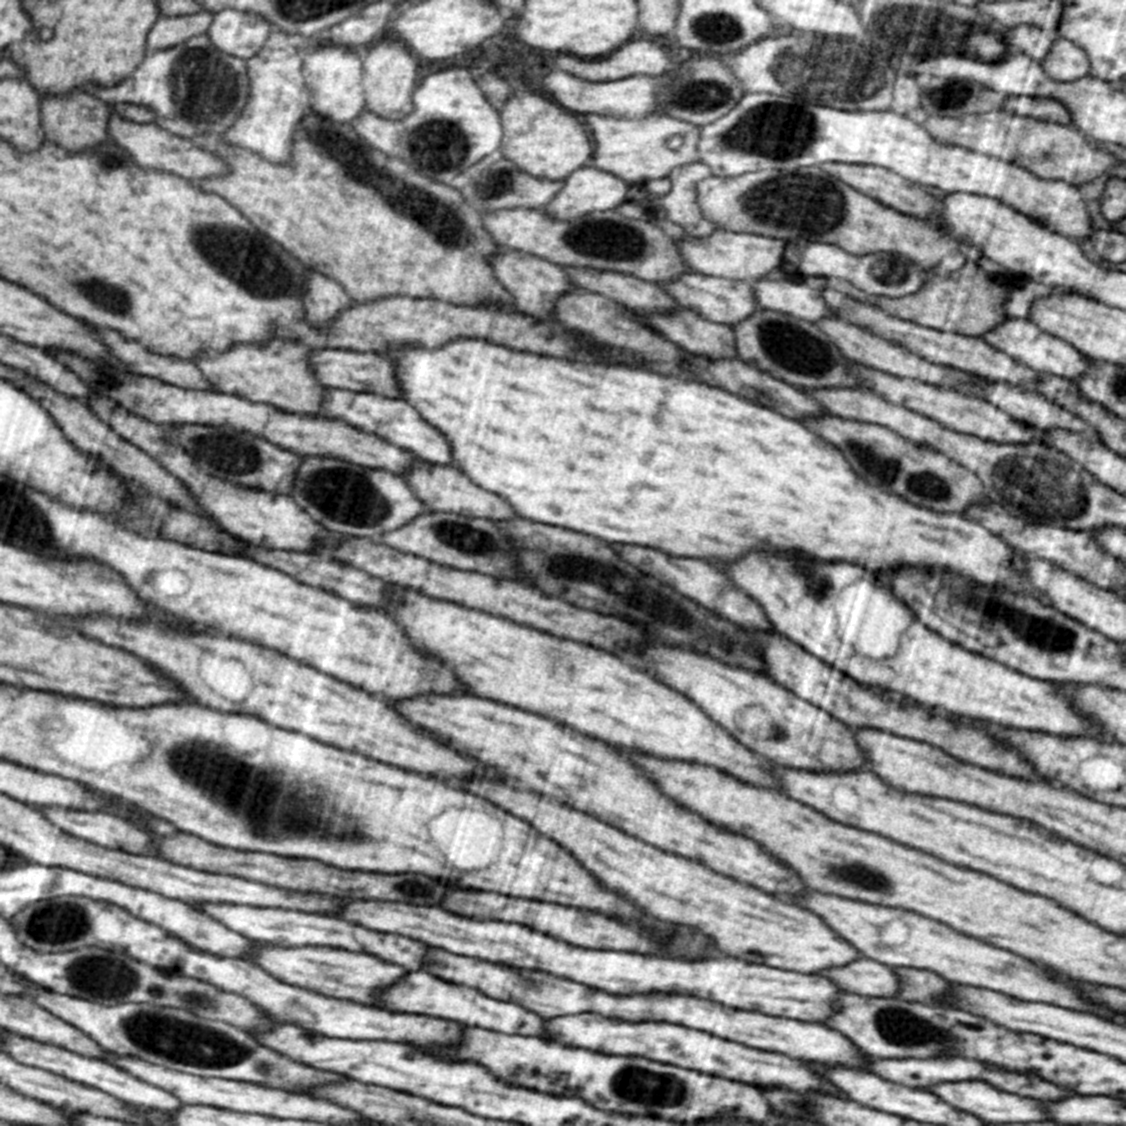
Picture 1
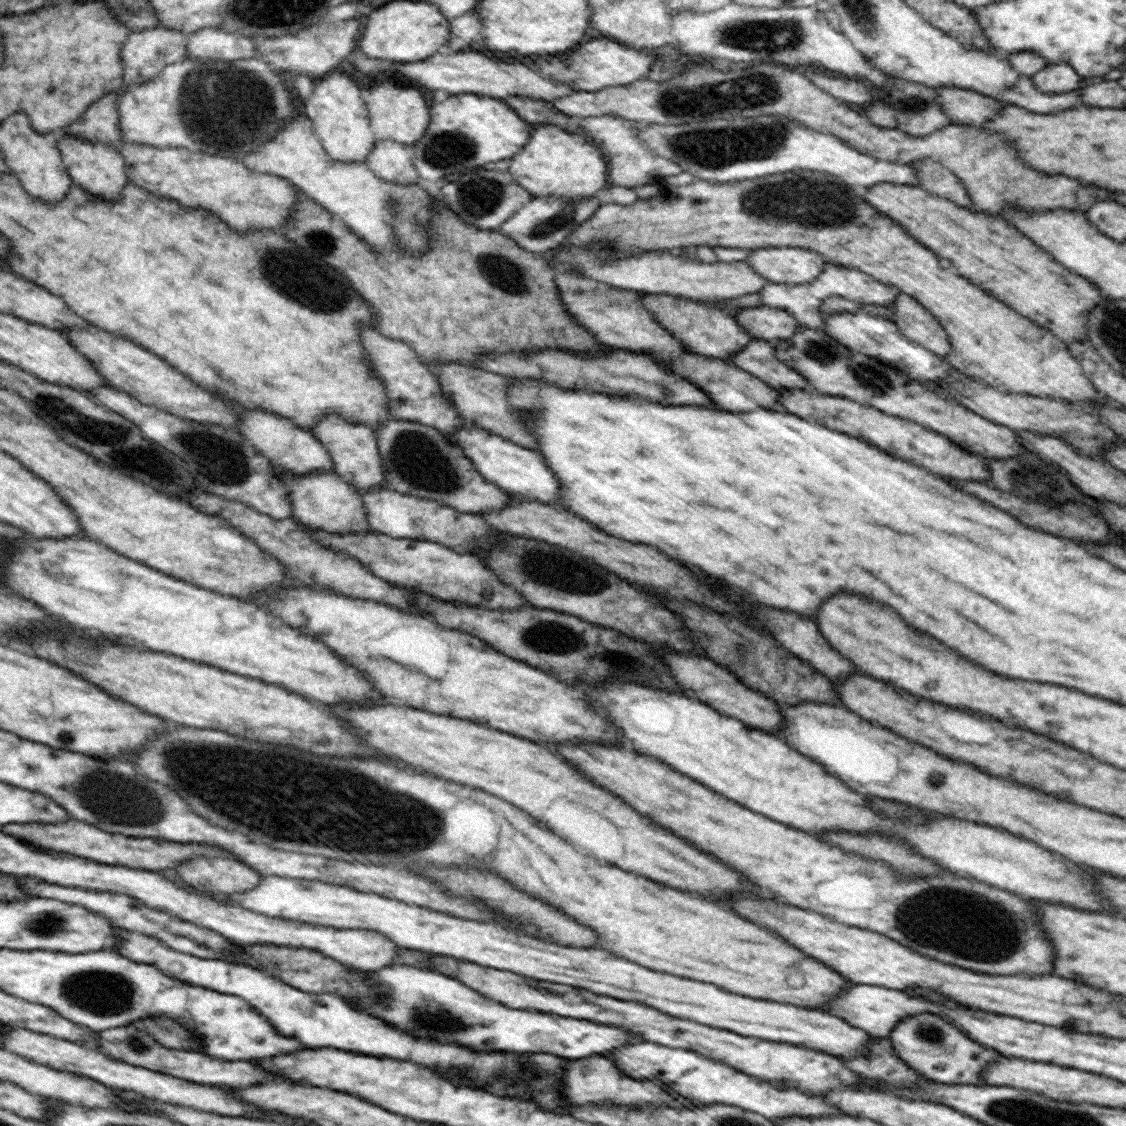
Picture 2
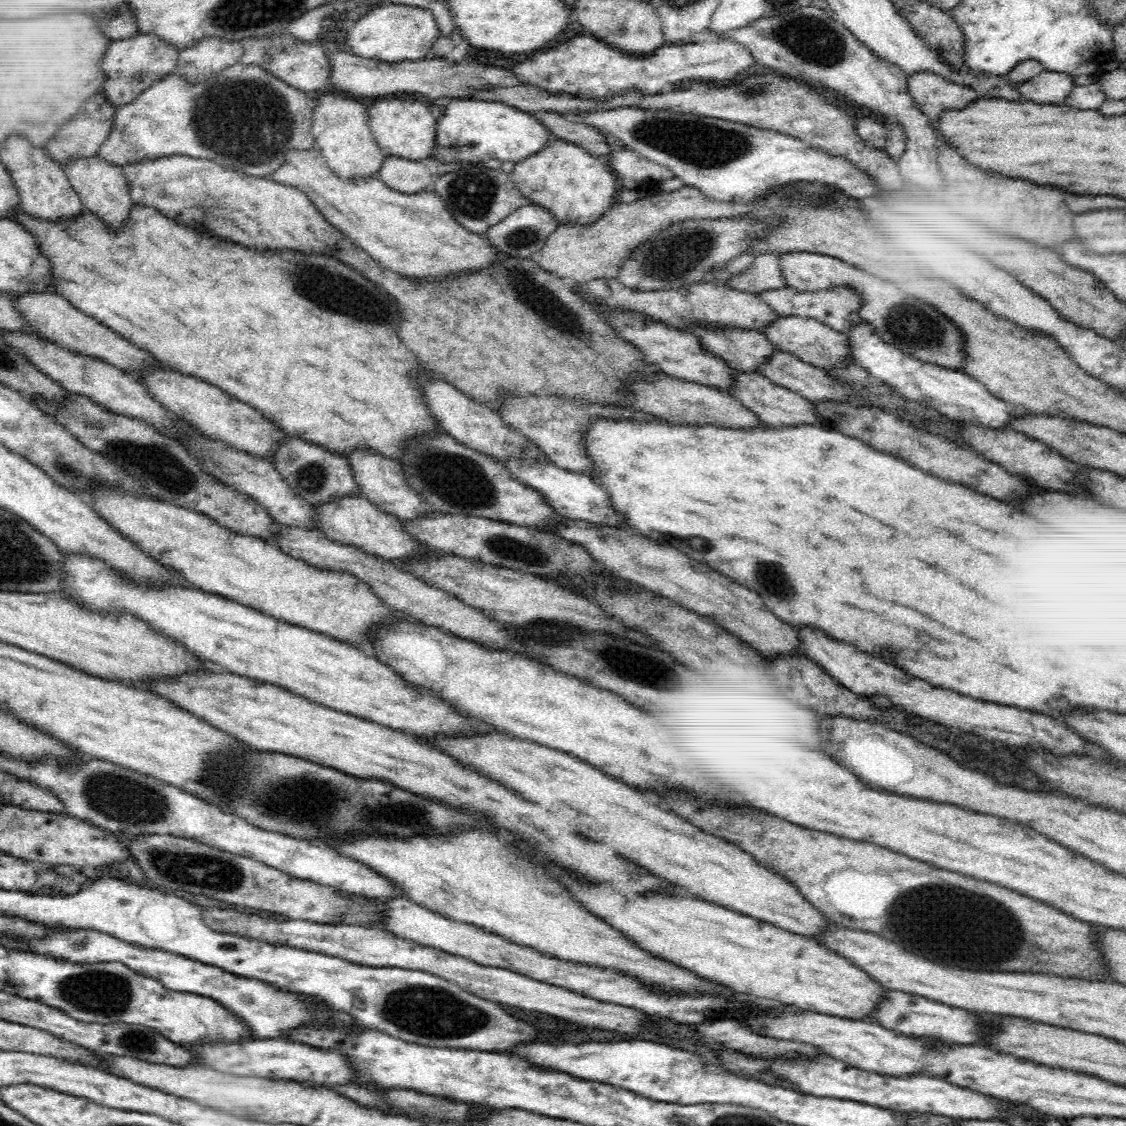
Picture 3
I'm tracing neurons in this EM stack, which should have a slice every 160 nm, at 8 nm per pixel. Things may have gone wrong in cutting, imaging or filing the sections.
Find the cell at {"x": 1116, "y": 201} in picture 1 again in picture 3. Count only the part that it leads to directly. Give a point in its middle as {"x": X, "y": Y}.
{"x": 1105, "y": 231}

